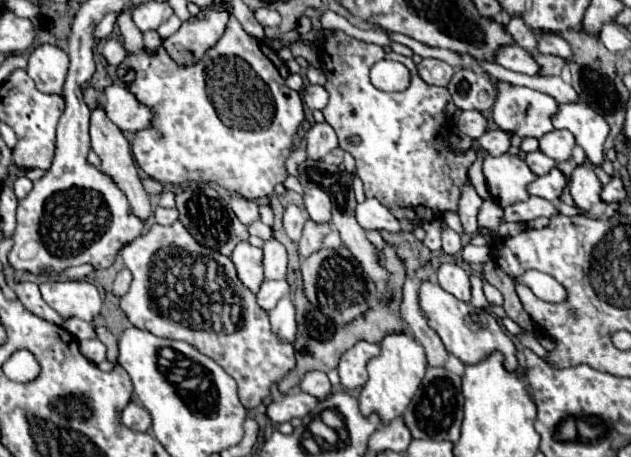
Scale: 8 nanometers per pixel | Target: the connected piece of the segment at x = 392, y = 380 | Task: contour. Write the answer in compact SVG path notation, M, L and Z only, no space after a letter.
M409 332L387 334L381 342L379 356L375 356L367 362L369 380L363 386L361 394L359 394L361 414L369 416L371 410L375 410L381 416L383 424L387 424L393 418L401 416L405 412L405 406L409 404L409 400L417 392L417 388L419 388L419 384L425 376L425 368L427 368L425 348Z

